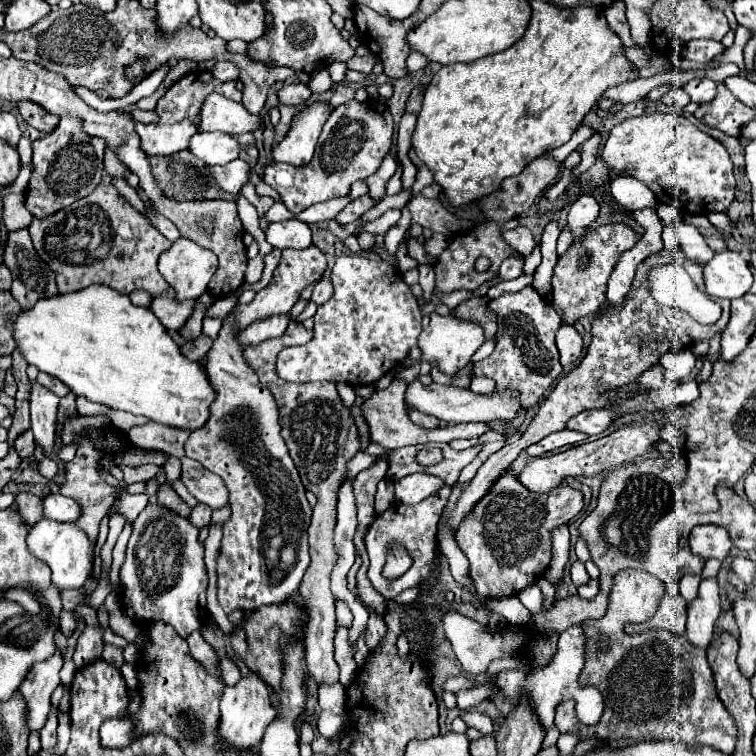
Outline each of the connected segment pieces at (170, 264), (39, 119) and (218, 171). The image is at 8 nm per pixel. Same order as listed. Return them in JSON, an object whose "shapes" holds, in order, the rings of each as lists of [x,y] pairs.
{"shapes":[[[[178,238],[170,250],[160,254],[158,262],[160,274],[176,290],[178,300],[200,298],[206,292],[216,268],[216,254],[188,238]]],[[[22,100],[18,104],[18,110],[22,114],[22,118],[26,120],[26,124],[34,126],[36,130],[42,132],[52,132],[58,124],[58,116],[52,116],[50,112],[44,112],[44,108],[40,108],[40,104],[32,104],[32,100]]],[[[232,160],[224,166],[208,166],[208,172],[212,172],[212,176],[216,176],[216,182],[220,184],[220,188],[224,192],[238,194],[242,184],[248,182],[250,166],[244,160]]]]}

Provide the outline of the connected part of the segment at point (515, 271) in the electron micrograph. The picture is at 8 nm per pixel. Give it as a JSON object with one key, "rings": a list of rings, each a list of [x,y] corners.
{"rings":[[[516,258],[504,260],[500,266],[500,278],[502,280],[514,280],[518,276],[522,276],[522,262]]]}

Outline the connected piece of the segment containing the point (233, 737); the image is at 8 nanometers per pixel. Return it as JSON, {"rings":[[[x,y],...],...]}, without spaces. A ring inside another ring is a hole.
{"rings":[[[258,674],[240,680],[232,688],[224,688],[220,700],[220,724],[218,724],[218,736],[222,740],[222,748],[226,752],[236,752],[236,750],[248,750],[252,746],[258,746],[266,726],[274,718],[276,718],[276,710],[270,704],[268,688]]]}

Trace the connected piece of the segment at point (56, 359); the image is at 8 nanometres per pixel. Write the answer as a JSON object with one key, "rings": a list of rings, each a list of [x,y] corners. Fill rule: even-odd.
{"rings":[[[92,284],[92,288],[80,292],[38,300],[28,310],[8,314],[6,324],[12,328],[12,336],[24,360],[40,372],[62,380],[76,396],[86,396],[88,400],[102,402],[114,410],[126,410],[178,428],[196,430],[208,420],[208,406],[214,400],[214,390],[200,364],[188,360],[180,352],[150,308],[134,306],[128,296],[118,294],[106,284]]]}

